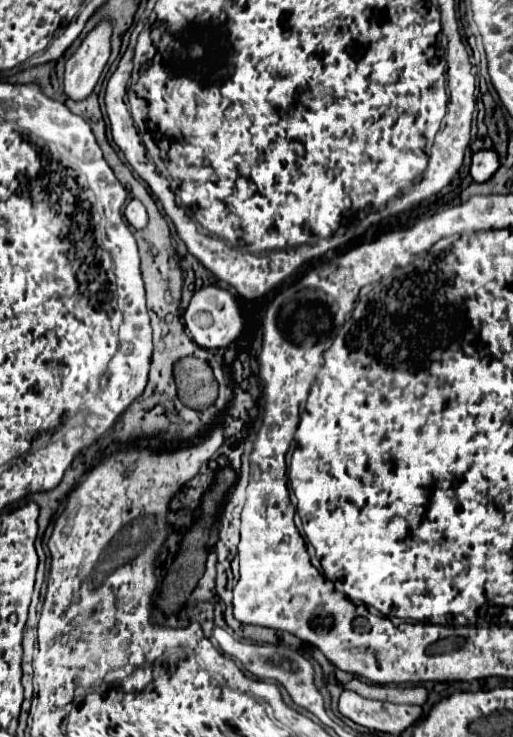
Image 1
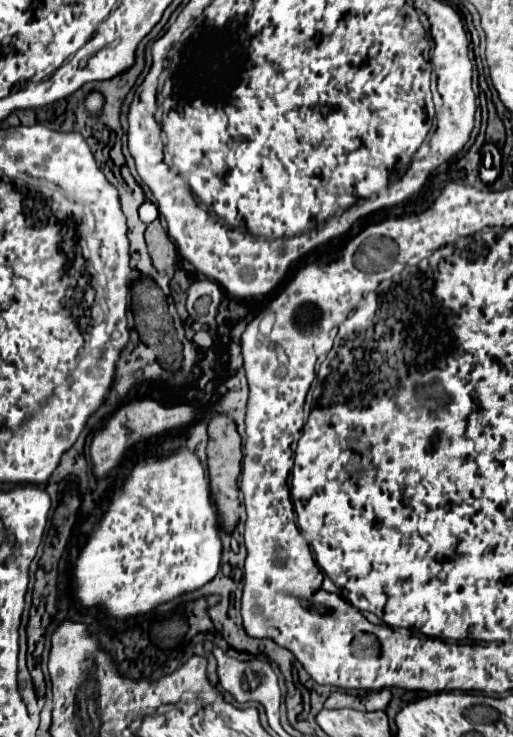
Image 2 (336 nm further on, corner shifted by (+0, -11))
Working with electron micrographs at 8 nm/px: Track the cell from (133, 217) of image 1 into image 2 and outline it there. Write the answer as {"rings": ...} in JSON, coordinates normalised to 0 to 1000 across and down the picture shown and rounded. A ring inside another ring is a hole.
{"rings":[[[285,271],[285,274],[273,280],[273,296],[277,296],[285,304],[300,301],[300,299],[308,296],[308,282],[304,282],[296,274]]]}

